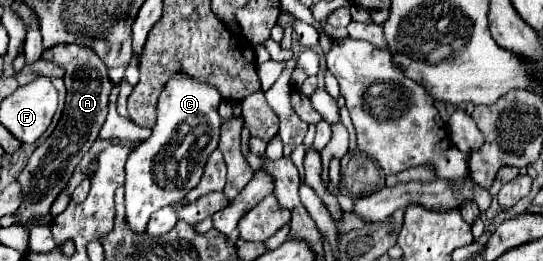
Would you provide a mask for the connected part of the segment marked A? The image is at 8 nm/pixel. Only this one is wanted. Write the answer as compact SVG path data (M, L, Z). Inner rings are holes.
M58 45L58 67L62 67L64 83L66 83L66 107L60 117L60 123L52 131L52 135L36 147L28 165L18 175L18 183L24 191L24 203L16 211L18 221L28 221L36 215L46 215L50 205L64 189L68 179L72 177L74 167L80 163L84 153L92 147L98 137L98 131L108 115L108 97L114 83L108 77L108 69L104 61L90 49L82 45Z

